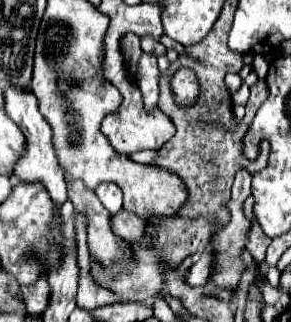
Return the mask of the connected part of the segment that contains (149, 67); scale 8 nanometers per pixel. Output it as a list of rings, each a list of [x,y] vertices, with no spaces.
[[[143,55],[139,59],[135,81],[141,91],[145,109],[153,111],[159,101],[159,69],[157,69],[157,59],[153,55]]]

